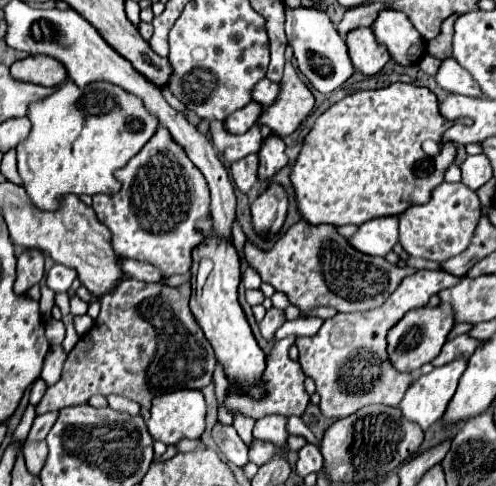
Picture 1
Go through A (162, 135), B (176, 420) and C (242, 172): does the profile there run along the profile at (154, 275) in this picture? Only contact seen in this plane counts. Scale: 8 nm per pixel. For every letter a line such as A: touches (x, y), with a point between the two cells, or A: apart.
A: touches (145, 262)
B: apart
C: apart

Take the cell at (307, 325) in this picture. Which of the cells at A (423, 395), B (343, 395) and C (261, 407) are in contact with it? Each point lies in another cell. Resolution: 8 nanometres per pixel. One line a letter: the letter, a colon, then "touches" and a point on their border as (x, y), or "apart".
A: apart
B: touches (311, 335)
C: touches (286, 337)

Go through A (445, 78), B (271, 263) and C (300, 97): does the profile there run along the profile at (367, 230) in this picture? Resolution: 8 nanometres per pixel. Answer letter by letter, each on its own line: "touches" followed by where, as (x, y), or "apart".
A: apart
B: touches (361, 251)
C: apart

